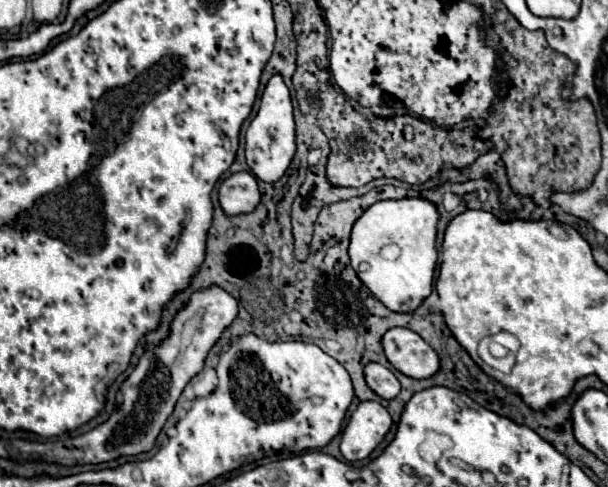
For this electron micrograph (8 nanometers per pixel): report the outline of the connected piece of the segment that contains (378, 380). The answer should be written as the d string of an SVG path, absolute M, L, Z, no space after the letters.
M369 362L365 368L363 368L363 374L365 374L365 382L367 386L381 398L385 400L393 400L397 394L399 394L399 380L395 378L395 374L377 364L377 362Z

